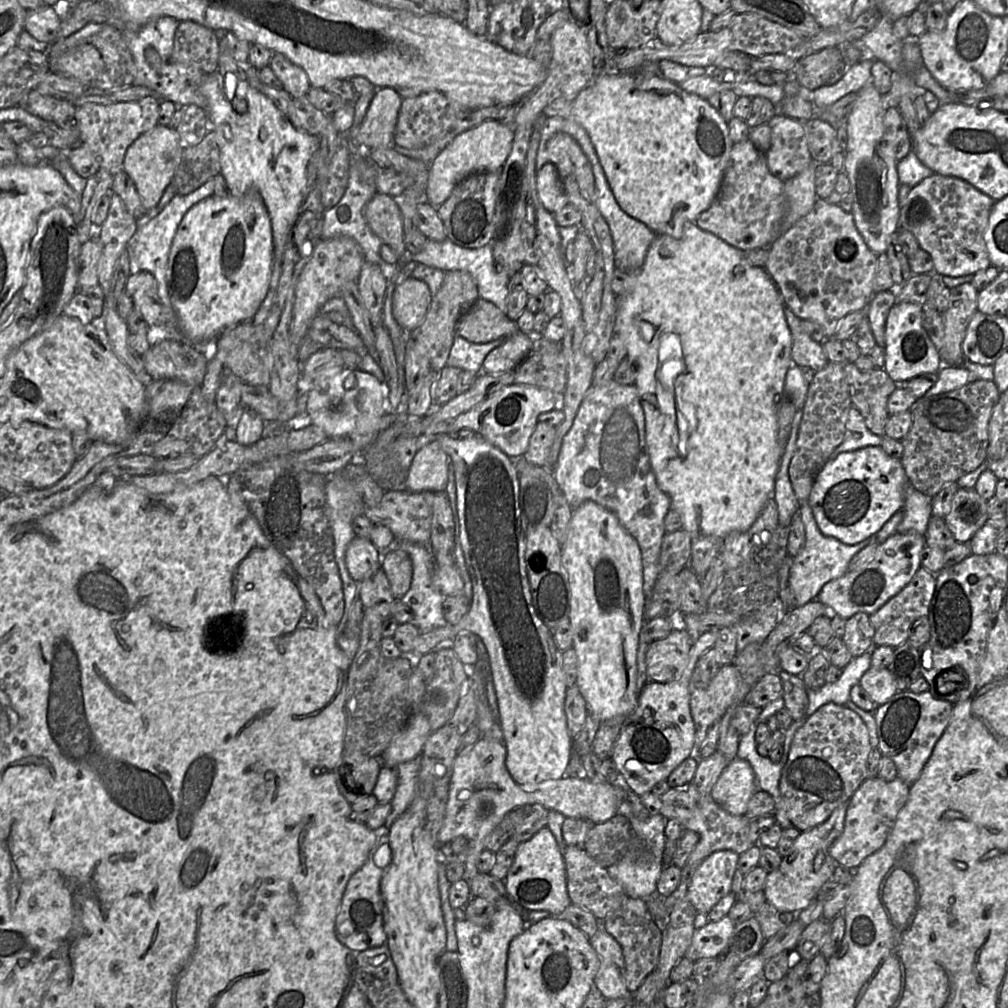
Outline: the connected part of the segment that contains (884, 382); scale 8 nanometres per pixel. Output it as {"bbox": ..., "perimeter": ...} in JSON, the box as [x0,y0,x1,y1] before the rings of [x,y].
{"bbox":[843,362,905,437],"perimeter":[[[851,362],[843,366],[852,406],[859,411],[866,427],[873,434],[883,437],[890,416],[888,398],[897,386],[904,388],[905,382],[894,382],[883,368],[860,371]]]}

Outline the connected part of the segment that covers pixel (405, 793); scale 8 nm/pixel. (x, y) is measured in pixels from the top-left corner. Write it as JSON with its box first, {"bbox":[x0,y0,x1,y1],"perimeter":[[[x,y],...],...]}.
{"bbox":[386,756,420,828],"perimeter":[[[420,756],[395,767],[398,776],[397,788],[391,801],[392,811],[386,822],[386,828],[396,821],[409,807],[418,790]]]}

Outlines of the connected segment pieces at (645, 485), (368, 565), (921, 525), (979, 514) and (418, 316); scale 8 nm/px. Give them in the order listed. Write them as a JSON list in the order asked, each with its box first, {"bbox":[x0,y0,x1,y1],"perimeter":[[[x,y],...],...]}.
[{"bbox":[553,379,672,603],"perimeter":[[[612,379],[603,385],[592,385],[589,388],[570,430],[563,438],[553,475],[561,493],[573,510],[585,501],[594,501],[613,512],[626,531],[636,539],[642,557],[643,592],[646,603],[660,575],[660,551],[666,534],[664,518],[672,505],[668,495],[658,487],[650,464],[645,437],[645,415],[635,385],[621,385]]]},{"bbox":[345,536,382,583],"perimeter":[[[356,536],[346,550],[345,562],[351,578],[361,583],[381,568],[382,552],[369,539]]]},{"bbox":[898,483,932,535],"perimeter":[[[910,483],[904,488],[903,518],[898,533],[917,532],[925,535],[932,516],[932,497],[916,490]]]},{"bbox":[944,488,988,542],"perimeter":[[[958,488],[944,521],[956,542],[969,542],[988,519],[987,500],[973,488]]]},{"bbox":[392,276,432,330],"perimeter":[[[411,276],[397,283],[392,294],[392,313],[405,330],[417,328],[424,320],[432,295],[428,285]]]}]

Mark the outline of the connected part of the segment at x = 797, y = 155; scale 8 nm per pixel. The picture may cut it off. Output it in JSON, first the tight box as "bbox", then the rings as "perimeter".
{"bbox":[765,114,813,181],"perimeter":[[[774,114],[767,124],[771,129],[771,145],[765,157],[773,176],[785,181],[813,163],[804,122]]]}

